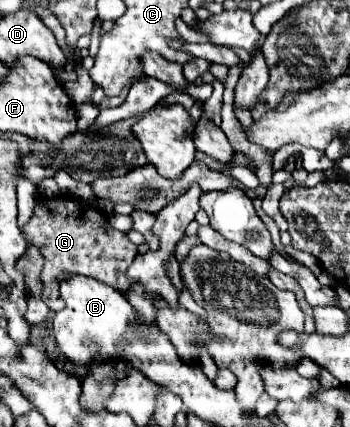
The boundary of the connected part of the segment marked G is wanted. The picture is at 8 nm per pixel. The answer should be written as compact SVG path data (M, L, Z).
M57 195L57 197L39 197L33 209L31 219L23 227L23 235L29 247L39 249L43 255L43 269L39 281L43 283L41 299L51 311L61 311L65 301L57 291L57 279L61 275L85 275L97 279L113 289L125 293L133 285L133 279L125 275L129 263L137 257L137 245L133 245L123 231L117 231L107 221L107 215L89 203L81 203L77 197Z

